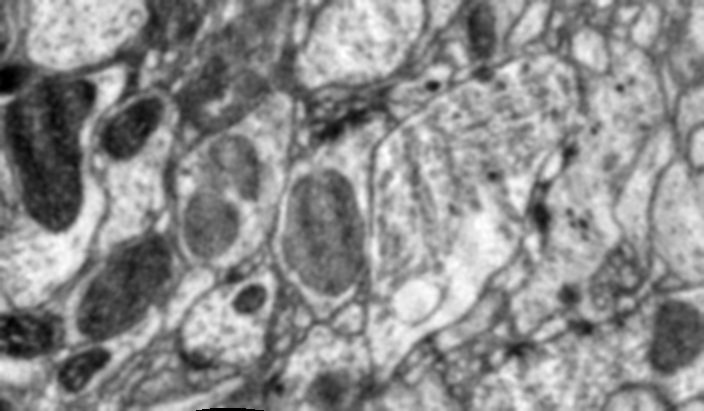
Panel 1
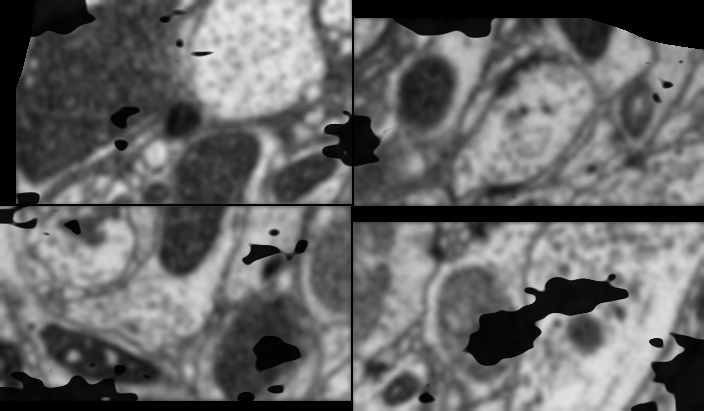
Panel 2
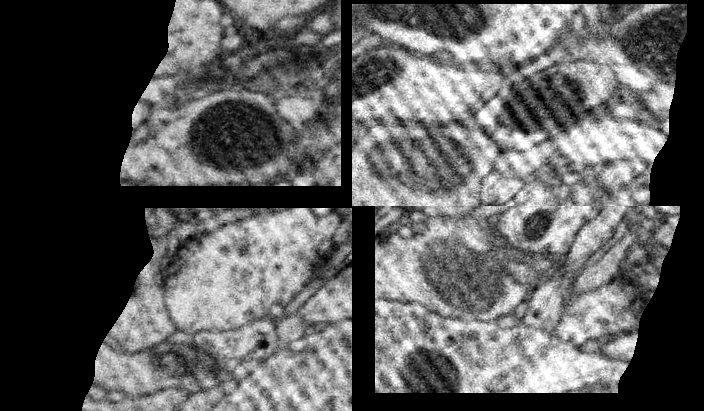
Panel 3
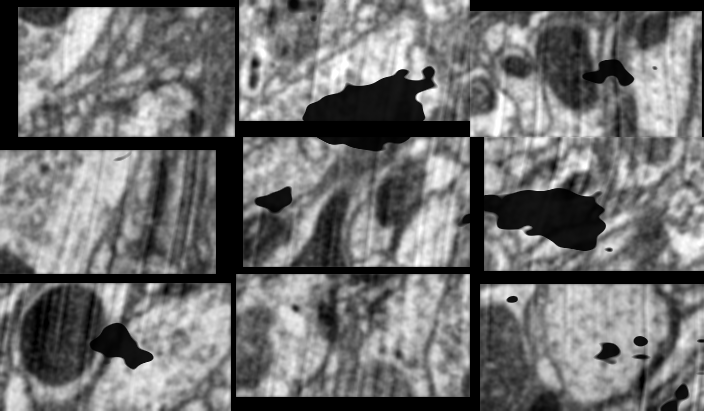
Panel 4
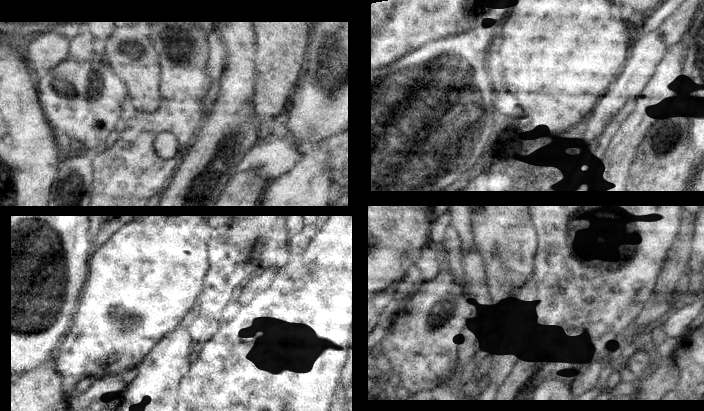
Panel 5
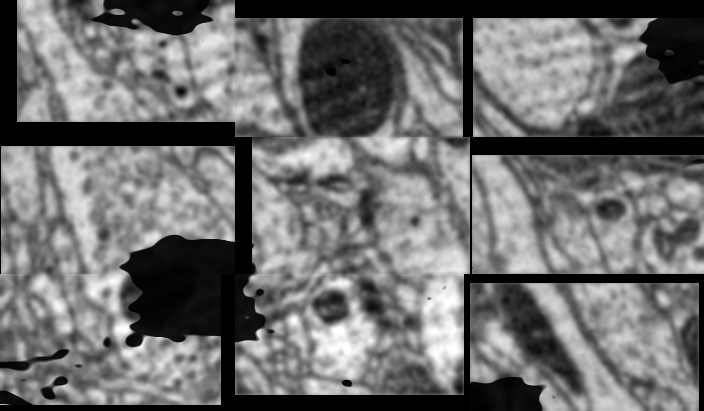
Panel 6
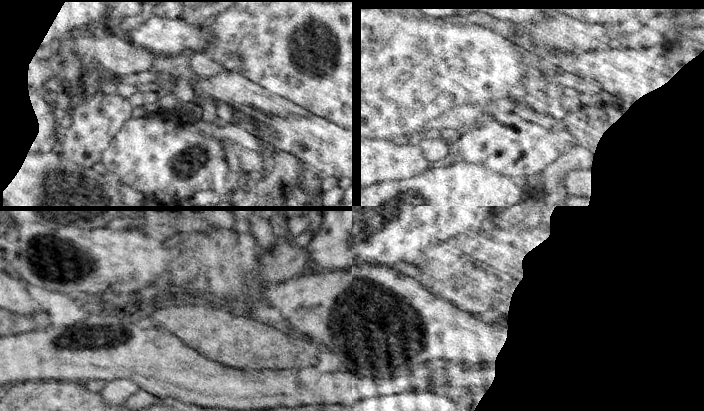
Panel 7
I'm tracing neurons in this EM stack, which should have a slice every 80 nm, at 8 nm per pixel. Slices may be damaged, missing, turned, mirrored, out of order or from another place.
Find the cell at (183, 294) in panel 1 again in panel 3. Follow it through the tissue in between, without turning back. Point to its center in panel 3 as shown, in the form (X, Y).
(498, 189)

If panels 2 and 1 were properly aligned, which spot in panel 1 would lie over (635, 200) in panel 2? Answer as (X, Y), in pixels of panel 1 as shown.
(483, 107)

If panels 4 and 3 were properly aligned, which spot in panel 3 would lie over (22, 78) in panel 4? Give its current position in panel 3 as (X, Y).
(520, 382)

